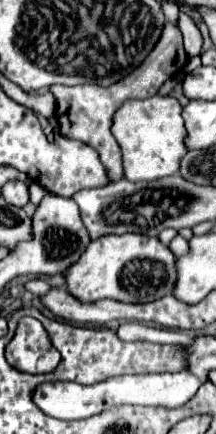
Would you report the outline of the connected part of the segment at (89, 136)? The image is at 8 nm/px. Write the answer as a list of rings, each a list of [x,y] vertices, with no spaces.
[[[166,22],[164,26],[164,34],[160,36],[158,46],[152,50],[152,54],[148,54],[148,58],[136,68],[136,72],[128,74],[128,78],[122,78],[120,82],[112,84],[112,86],[98,86],[98,84],[82,84],[82,86],[52,86],[50,92],[56,98],[56,118],[60,122],[60,134],[64,138],[70,140],[80,140],[86,142],[88,146],[92,146],[98,156],[100,162],[104,164],[106,172],[108,172],[108,180],[110,182],[118,182],[124,178],[124,170],[122,170],[122,154],[120,154],[120,146],[114,138],[114,134],[110,132],[112,126],[112,116],[114,112],[130,98],[148,98],[158,94],[160,86],[174,78],[188,62],[188,54],[184,52],[182,46],[182,34],[178,30],[176,24]]]

